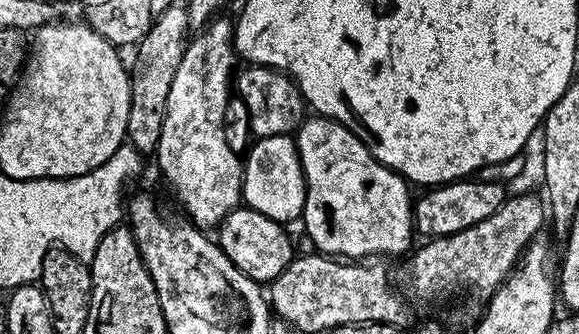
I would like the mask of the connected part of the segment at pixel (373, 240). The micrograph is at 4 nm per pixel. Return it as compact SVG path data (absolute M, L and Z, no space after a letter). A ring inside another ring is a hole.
M305 116L294 140L304 172L302 222L321 254L337 259L380 259L409 252L408 244L414 238L414 197L408 194L409 182L393 169L387 169L347 127L330 117Z

